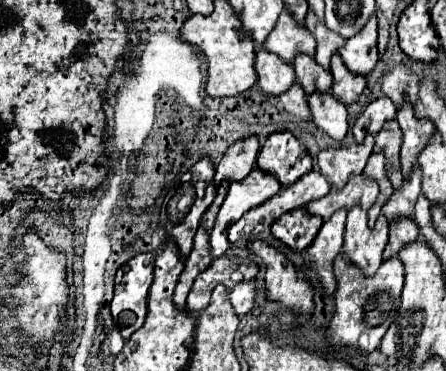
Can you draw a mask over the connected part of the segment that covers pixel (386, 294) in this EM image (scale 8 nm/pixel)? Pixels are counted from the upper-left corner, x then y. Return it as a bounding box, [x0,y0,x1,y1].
[328,254,404,346]

